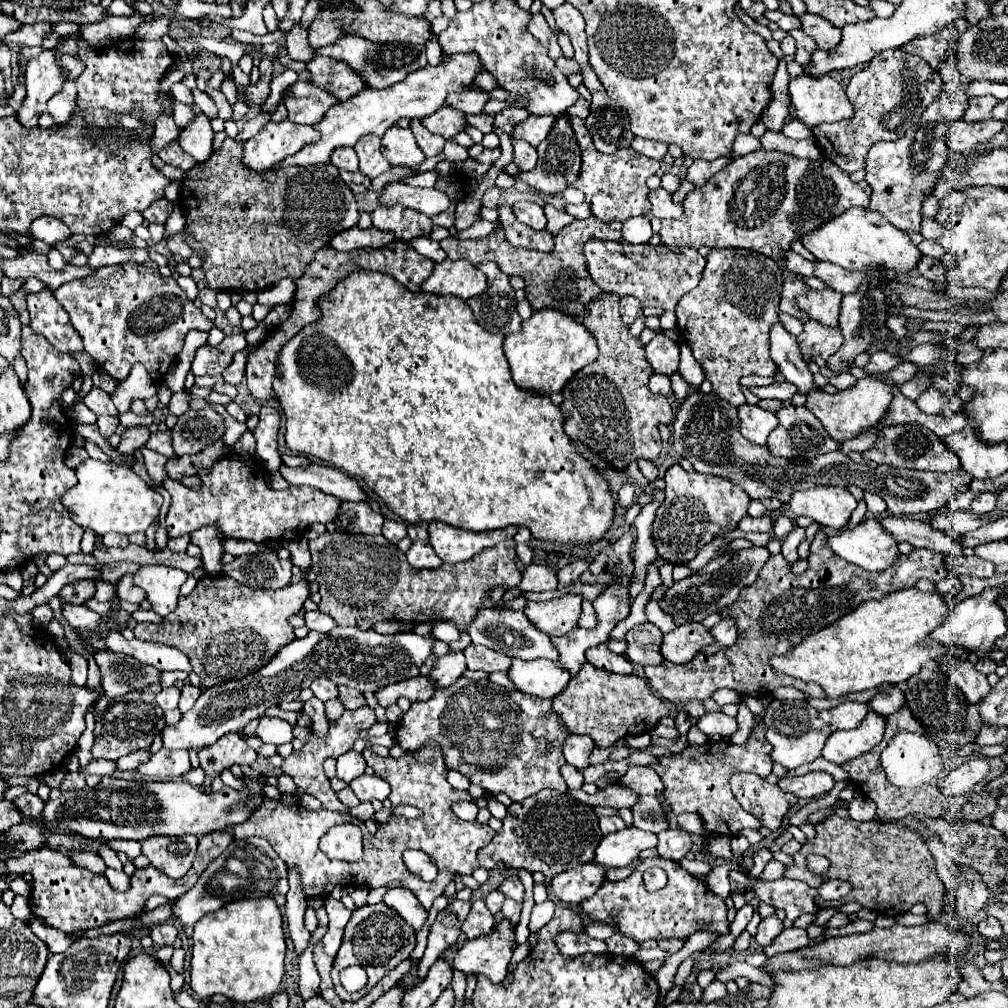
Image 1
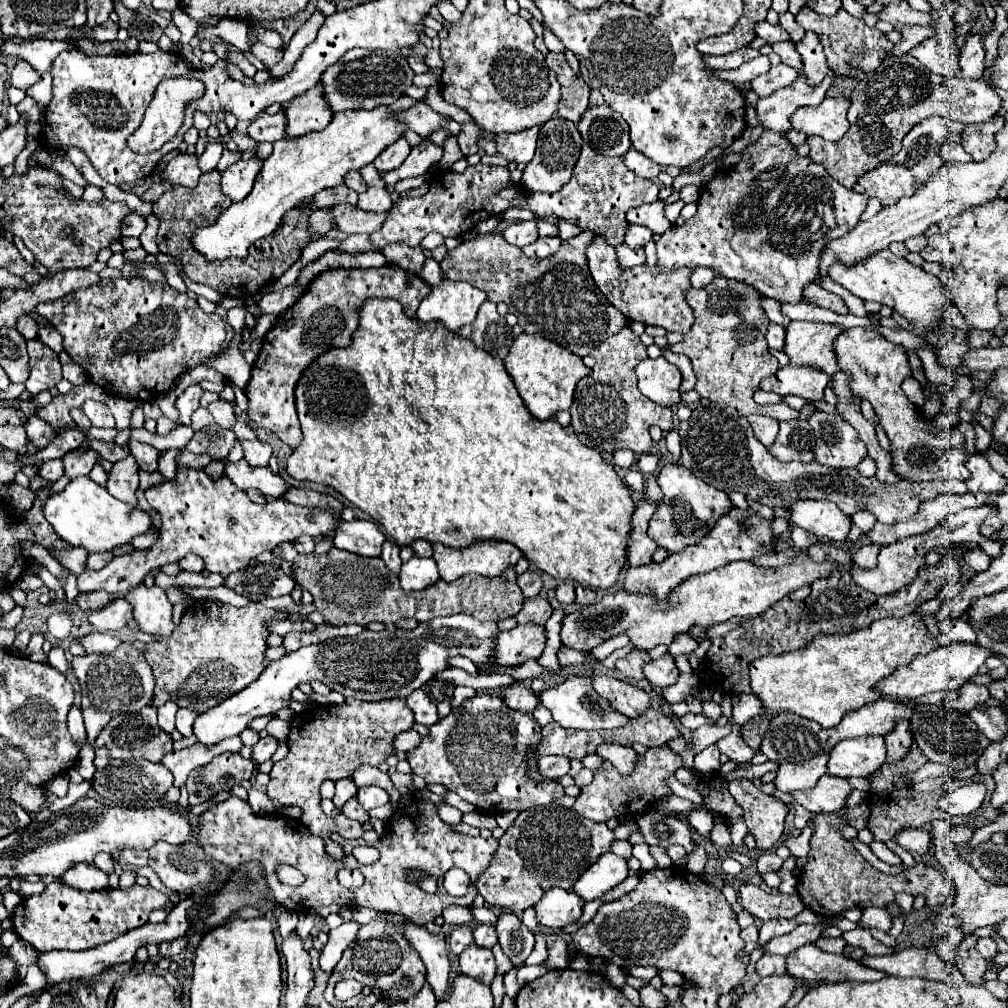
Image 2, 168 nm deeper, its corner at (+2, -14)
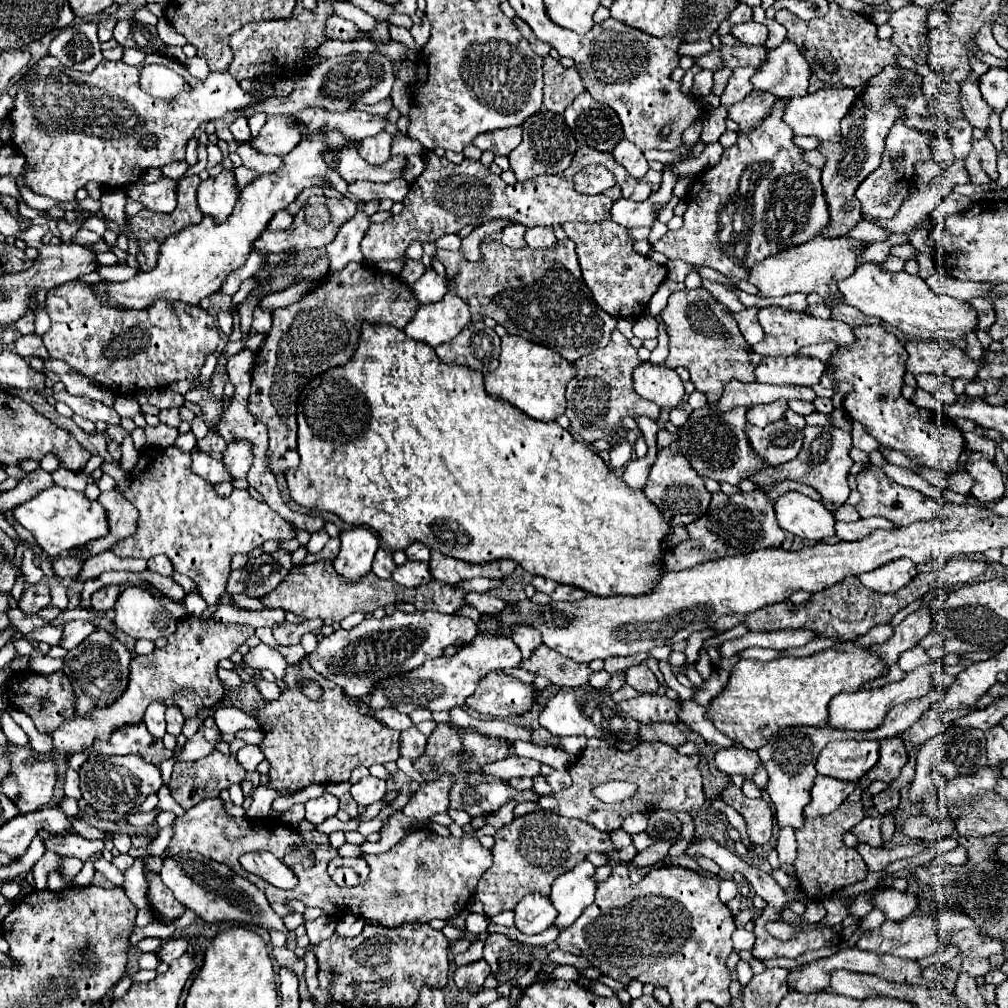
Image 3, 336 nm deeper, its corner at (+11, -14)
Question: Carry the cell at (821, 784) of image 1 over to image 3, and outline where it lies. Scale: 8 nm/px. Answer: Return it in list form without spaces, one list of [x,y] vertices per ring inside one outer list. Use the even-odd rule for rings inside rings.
[[[817,775],[815,785],[811,789],[811,803],[805,807],[807,817],[821,817],[829,815],[839,809],[849,793],[855,791],[855,783],[845,783],[841,779]]]

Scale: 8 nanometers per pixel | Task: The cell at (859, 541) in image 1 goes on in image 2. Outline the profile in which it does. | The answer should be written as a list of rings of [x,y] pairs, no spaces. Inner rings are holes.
[[[934,527],[932,531],[926,531],[922,535],[914,535],[914,537],[906,537],[902,541],[896,541],[888,547],[882,547],[880,549],[880,555],[878,555],[878,567],[876,569],[854,569],[852,573],[852,579],[858,587],[866,589],[866,591],[872,591],[874,595],[890,595],[890,593],[896,593],[900,591],[902,587],[906,587],[908,583],[912,583],[916,577],[918,577],[918,571],[920,567],[926,567],[926,561],[924,561],[924,555],[940,545],[950,545],[950,539],[948,539],[948,531],[944,527]]]

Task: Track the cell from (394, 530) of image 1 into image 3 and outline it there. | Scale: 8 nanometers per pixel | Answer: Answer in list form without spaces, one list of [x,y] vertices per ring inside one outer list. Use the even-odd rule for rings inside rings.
[[[379,549],[375,553],[375,561],[373,561],[373,573],[381,579],[391,579],[391,573],[395,569],[395,563],[393,563],[393,557],[391,557],[391,551],[389,549]]]

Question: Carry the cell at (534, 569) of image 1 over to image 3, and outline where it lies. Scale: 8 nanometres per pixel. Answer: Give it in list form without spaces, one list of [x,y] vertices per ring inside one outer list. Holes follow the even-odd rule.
[[[517,623],[513,627],[513,637],[511,639],[521,649],[523,659],[527,659],[533,653],[533,649],[537,649],[541,645],[541,631],[539,629],[533,629],[533,627],[527,627],[523,623]]]

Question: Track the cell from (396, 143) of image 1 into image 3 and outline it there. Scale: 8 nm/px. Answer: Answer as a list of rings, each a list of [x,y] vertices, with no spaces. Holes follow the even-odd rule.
[[[381,133],[375,137],[363,139],[359,147],[359,155],[371,165],[383,165],[391,159],[391,143],[393,139],[389,133]]]

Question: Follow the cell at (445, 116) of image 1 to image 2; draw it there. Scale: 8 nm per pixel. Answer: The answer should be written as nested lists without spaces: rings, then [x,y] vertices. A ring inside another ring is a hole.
[[[424,139],[420,145],[412,147],[412,153],[402,163],[402,167],[398,167],[396,171],[380,173],[380,177],[382,177],[382,181],[386,185],[396,185],[398,181],[402,181],[406,177],[424,175],[430,169],[430,165],[434,165],[434,163],[440,161],[440,157],[442,157],[442,147],[430,143],[428,139]]]

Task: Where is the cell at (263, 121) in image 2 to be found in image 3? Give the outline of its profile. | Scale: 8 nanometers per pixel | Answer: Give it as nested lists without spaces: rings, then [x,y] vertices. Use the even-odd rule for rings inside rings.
[[[237,117],[231,125],[229,125],[233,137],[237,141],[251,141],[251,131],[249,131],[249,123],[247,123],[247,117]]]

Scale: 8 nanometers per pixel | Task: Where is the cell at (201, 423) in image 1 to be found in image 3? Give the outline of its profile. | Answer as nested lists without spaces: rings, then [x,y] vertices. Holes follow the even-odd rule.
[[[209,431],[207,437],[197,441],[197,449],[203,451],[203,453],[223,453],[225,447],[227,447],[225,439],[219,433],[213,433],[213,431]]]

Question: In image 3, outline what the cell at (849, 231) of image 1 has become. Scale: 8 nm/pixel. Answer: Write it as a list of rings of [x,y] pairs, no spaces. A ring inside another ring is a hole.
[[[863,263],[851,277],[839,281],[837,287],[847,299],[847,305],[857,307],[865,315],[883,319],[917,341],[963,339],[963,335],[977,325],[977,315],[969,303],[935,293],[919,275],[909,275],[905,271],[889,273],[881,263]]]

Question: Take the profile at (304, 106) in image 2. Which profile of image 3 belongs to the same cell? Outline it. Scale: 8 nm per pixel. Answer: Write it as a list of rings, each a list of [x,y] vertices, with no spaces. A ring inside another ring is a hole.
[[[269,115],[259,135],[251,139],[251,145],[261,153],[285,155],[303,139],[301,129],[293,115]]]

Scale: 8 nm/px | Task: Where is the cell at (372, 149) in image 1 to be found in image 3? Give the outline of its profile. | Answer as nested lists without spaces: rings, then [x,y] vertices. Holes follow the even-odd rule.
[[[357,201],[357,213],[353,219],[349,219],[337,233],[337,237],[325,247],[327,257],[331,261],[331,269],[345,267],[345,263],[351,261],[363,261],[365,257],[361,255],[359,243],[365,235],[365,229],[371,225],[369,215],[363,211],[365,201]]]

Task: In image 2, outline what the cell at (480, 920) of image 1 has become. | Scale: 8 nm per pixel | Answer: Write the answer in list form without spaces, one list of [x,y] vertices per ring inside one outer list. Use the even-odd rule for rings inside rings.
[[[478,945],[468,947],[460,955],[460,971],[466,977],[474,977],[474,979],[490,985],[492,979],[496,977],[496,963],[494,963],[492,951],[478,947]]]

